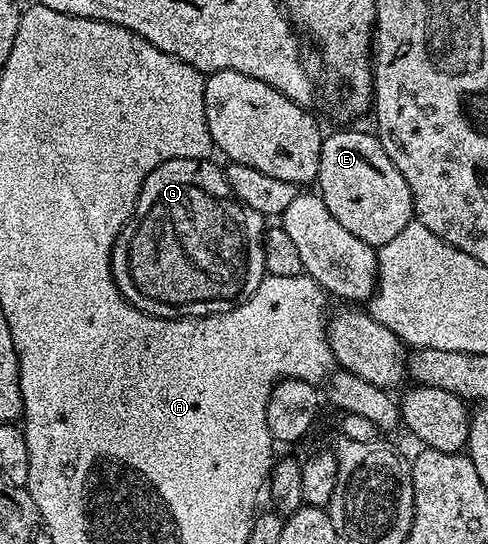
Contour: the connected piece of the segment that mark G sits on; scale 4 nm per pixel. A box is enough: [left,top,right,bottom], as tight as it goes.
[112,157,266,317]

